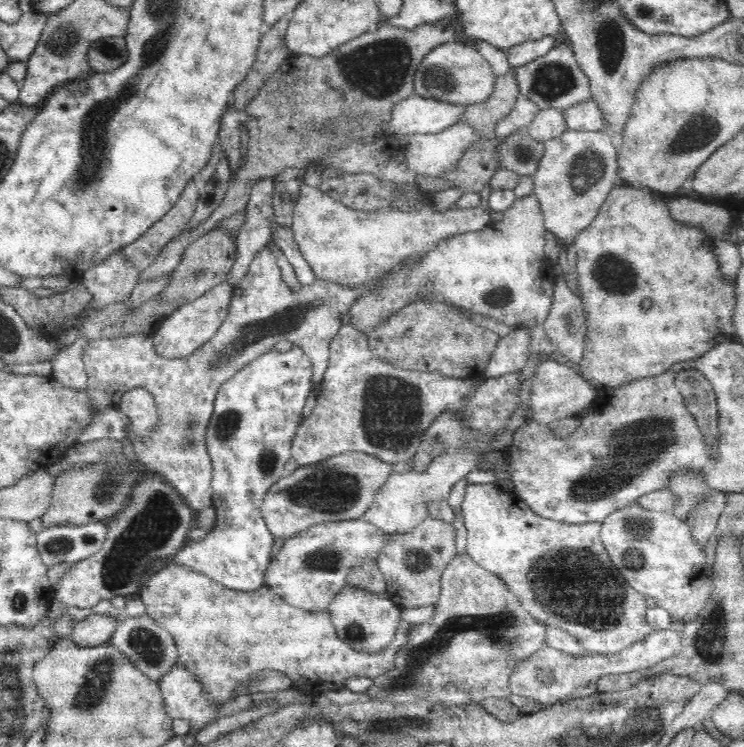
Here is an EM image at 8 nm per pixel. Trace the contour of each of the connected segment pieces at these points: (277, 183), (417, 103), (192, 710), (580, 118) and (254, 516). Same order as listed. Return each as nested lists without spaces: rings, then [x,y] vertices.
[[[288,168],[273,179],[273,208],[275,222],[284,228],[291,228],[293,213],[303,186],[306,169]]]
[[[413,94],[391,108],[391,117],[384,136],[406,137],[412,134],[442,132],[451,124],[460,122],[465,110],[466,106]]]
[[[176,666],[164,675],[159,686],[166,715],[188,720],[192,731],[204,728],[219,708],[205,696],[203,685],[194,673],[184,666]]]
[[[594,99],[579,102],[566,110],[563,110],[567,130],[588,132],[604,131],[607,127],[601,108]]]
[[[294,347],[286,352],[278,351],[277,349],[272,349],[258,356],[256,360],[252,360],[250,364],[246,364],[242,370],[238,370],[234,376],[230,377],[230,380],[227,380],[219,388],[218,394],[216,395],[214,401],[214,412],[212,418],[209,420],[209,425],[207,426],[206,431],[206,446],[207,451],[209,452],[211,461],[213,462],[213,474],[212,474],[212,492],[213,492],[213,507],[215,508],[217,517],[215,520],[215,525],[213,528],[208,531],[206,538],[204,540],[198,540],[198,542],[188,541],[187,544],[184,544],[180,550],[174,554],[171,558],[166,558],[166,560],[158,560],[159,567],[161,566],[170,566],[177,565],[182,563],[187,567],[192,567],[192,569],[201,572],[202,574],[209,576],[212,580],[223,584],[226,588],[238,592],[252,592],[258,590],[264,586],[264,578],[266,578],[266,568],[270,564],[270,552],[272,550],[272,545],[274,544],[275,538],[273,534],[268,530],[267,524],[265,523],[263,514],[261,513],[261,506],[266,496],[266,493],[269,491],[270,486],[275,482],[278,482],[280,478],[284,476],[284,466],[286,462],[290,460],[291,457],[291,446],[294,435],[302,422],[304,403],[310,390],[313,389],[312,382],[313,368],[309,356],[300,348]]]

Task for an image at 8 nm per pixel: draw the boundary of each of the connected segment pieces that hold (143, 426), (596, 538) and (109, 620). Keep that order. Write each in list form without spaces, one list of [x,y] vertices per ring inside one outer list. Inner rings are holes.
[[[136,387],[124,393],[118,408],[129,417],[134,434],[141,438],[154,434],[159,415],[154,397],[144,387]]]
[[[466,477],[452,487],[448,498],[455,513],[463,515],[467,553],[488,572],[498,575],[526,612],[541,624],[555,627],[577,639],[592,655],[614,655],[648,637],[653,630],[669,630],[673,619],[662,607],[648,607],[649,598],[634,590],[613,565],[601,539],[601,523],[566,524],[538,516],[517,495],[506,499],[496,483],[470,484]]]
[[[91,613],[84,620],[77,622],[69,638],[78,647],[94,648],[106,644],[120,623],[121,620],[116,620],[116,617]]]

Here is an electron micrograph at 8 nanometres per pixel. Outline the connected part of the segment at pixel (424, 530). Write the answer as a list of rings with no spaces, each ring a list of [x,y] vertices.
[[[431,513],[414,530],[395,533],[376,560],[386,581],[386,592],[400,608],[418,608],[438,602],[441,591],[441,574],[457,555],[455,528]]]

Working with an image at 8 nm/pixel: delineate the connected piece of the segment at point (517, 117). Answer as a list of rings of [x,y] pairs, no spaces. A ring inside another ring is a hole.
[[[520,93],[512,112],[506,118],[500,120],[496,124],[496,128],[494,128],[494,134],[497,136],[497,140],[502,142],[508,136],[511,136],[512,132],[528,127],[539,110],[540,108],[536,103],[533,103],[530,98]]]

